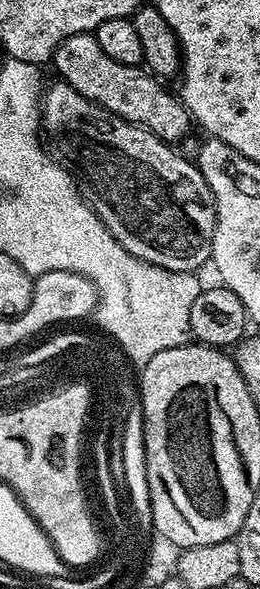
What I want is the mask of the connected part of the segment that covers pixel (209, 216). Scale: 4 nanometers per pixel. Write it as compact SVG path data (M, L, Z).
M61 81L45 88L40 104L42 108L41 134L45 146L55 163L58 163L74 178L81 195L96 217L120 241L128 253L144 263L151 263L169 271L194 273L211 262L210 250L214 240L216 209L214 198L208 189L208 181L182 155L177 155L175 148L138 123L130 123L113 115L98 103L88 101L72 85Z

